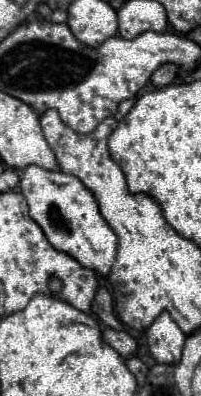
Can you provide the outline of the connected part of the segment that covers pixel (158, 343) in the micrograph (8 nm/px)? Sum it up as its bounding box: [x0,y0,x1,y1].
[147,311,185,365]

